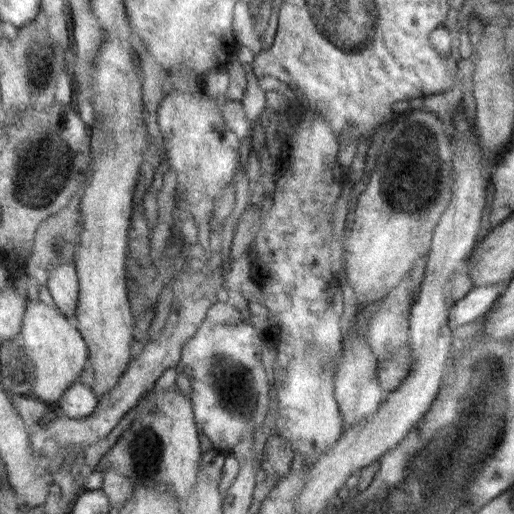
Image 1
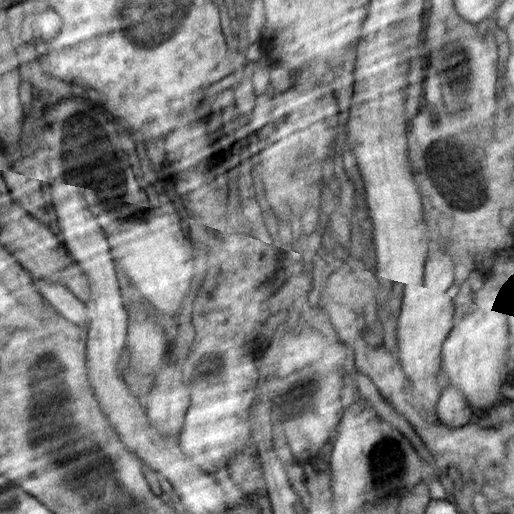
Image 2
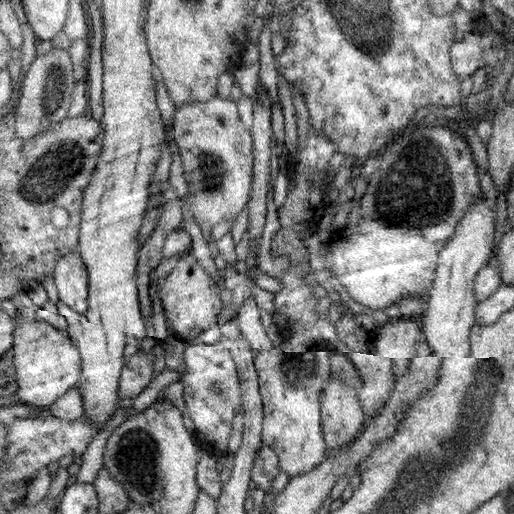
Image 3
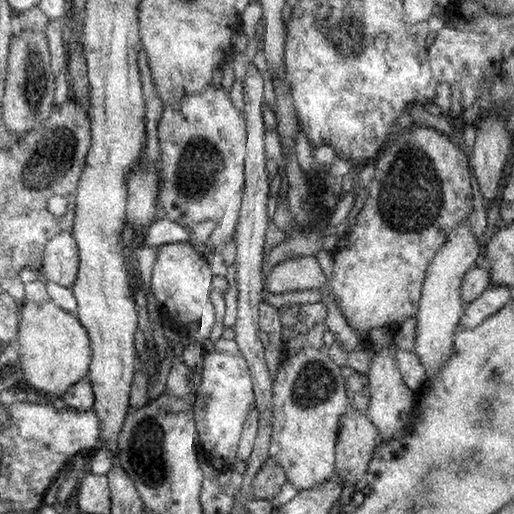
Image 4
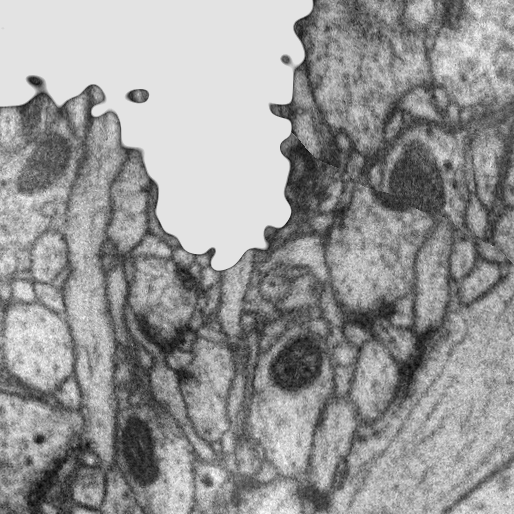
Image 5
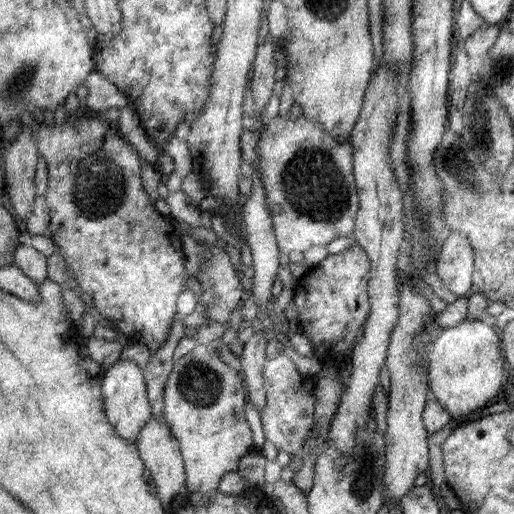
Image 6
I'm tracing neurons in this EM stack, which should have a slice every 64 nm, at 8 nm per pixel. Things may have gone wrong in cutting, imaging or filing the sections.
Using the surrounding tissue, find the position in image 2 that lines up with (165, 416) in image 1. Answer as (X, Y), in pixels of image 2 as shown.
(367, 424)

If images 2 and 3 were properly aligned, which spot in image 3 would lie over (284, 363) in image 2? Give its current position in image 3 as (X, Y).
(231, 357)

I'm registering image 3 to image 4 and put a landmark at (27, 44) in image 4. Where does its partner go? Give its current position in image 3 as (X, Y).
(48, 69)

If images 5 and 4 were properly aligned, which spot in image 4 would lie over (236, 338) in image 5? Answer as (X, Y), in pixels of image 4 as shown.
(254, 359)

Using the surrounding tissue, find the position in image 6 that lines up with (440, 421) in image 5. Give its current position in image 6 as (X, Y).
(57, 432)

